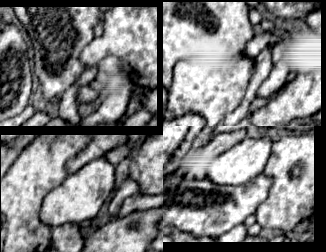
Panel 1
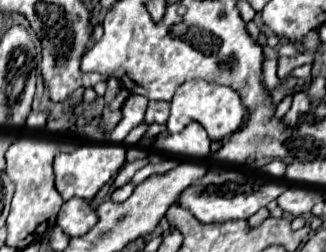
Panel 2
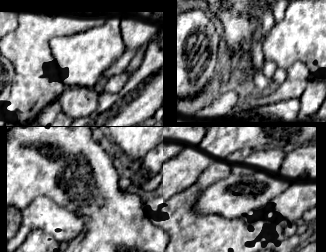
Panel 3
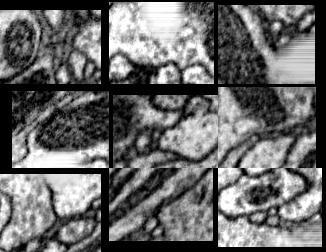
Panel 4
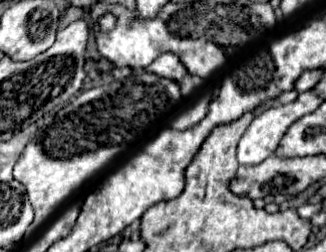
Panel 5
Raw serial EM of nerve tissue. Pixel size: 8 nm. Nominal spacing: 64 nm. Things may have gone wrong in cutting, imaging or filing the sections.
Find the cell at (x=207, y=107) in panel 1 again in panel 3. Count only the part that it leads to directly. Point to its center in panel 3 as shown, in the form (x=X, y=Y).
(x=42, y=213)

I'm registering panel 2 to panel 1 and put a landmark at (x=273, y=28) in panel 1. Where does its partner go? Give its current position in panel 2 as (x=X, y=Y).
(x=273, y=47)

